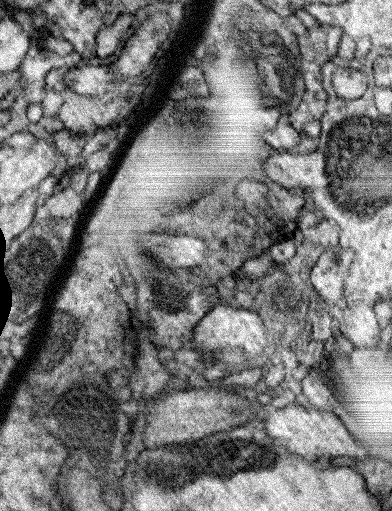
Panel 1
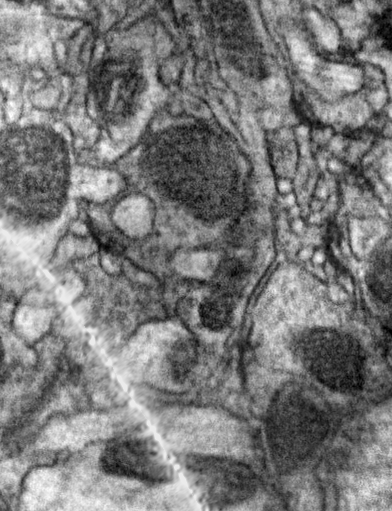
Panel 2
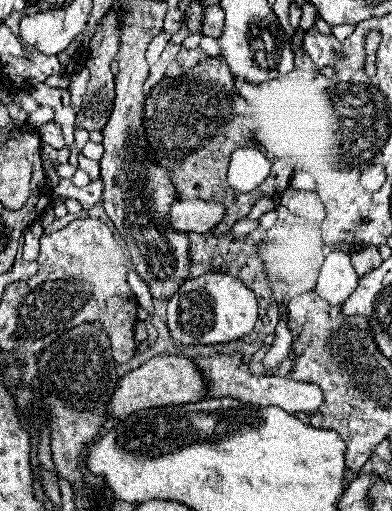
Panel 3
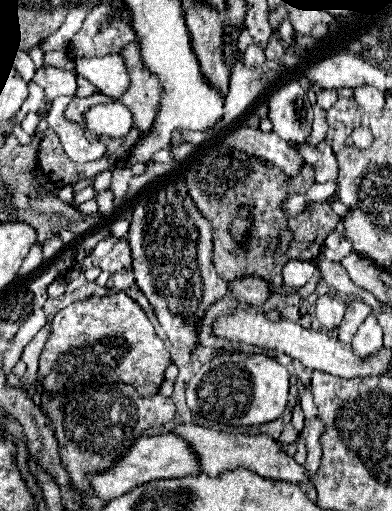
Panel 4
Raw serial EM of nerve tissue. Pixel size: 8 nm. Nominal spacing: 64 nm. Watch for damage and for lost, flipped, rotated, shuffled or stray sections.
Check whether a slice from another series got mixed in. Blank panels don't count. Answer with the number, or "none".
none

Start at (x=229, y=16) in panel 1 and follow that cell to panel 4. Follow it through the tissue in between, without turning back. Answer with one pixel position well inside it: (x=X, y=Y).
(x=289, y=110)

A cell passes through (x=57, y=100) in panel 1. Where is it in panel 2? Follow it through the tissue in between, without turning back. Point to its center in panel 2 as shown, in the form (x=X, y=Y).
(x=377, y=97)

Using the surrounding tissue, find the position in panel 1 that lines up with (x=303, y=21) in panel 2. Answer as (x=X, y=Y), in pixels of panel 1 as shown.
(x=135, y=27)

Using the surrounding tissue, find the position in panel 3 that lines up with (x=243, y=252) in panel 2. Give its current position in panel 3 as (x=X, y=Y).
(x=135, y=203)

